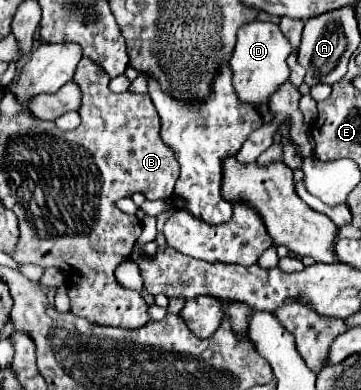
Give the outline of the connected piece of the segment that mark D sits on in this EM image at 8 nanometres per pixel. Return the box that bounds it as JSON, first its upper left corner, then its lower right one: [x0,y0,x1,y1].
[230,21,290,115]

